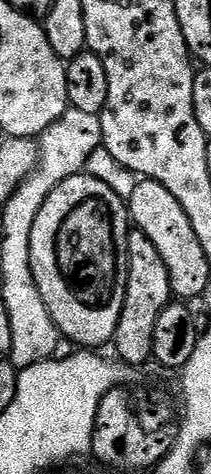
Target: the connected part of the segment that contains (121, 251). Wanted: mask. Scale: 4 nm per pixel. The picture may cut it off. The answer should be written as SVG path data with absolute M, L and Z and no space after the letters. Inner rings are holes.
M79 174L60 182L47 196L47 201L40 207L36 216L36 226L32 226L32 274L36 278L36 290L40 290L40 298L44 298L44 306L48 306L48 314L52 314L52 322L58 327L59 333L66 336L72 343L78 344L82 350L98 350L101 344L109 345L116 334L116 326L120 322L120 310L124 306L124 294L128 282L128 234L132 230L132 221L125 199L117 196L112 189L97 178L87 174Z

